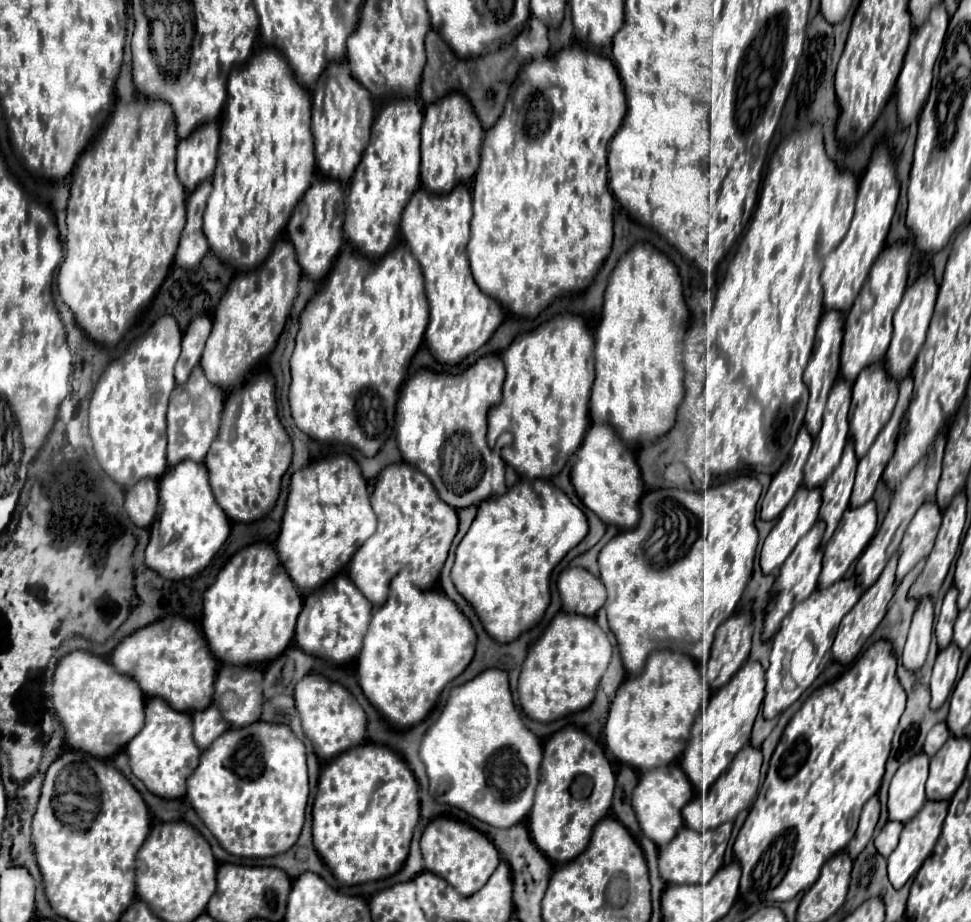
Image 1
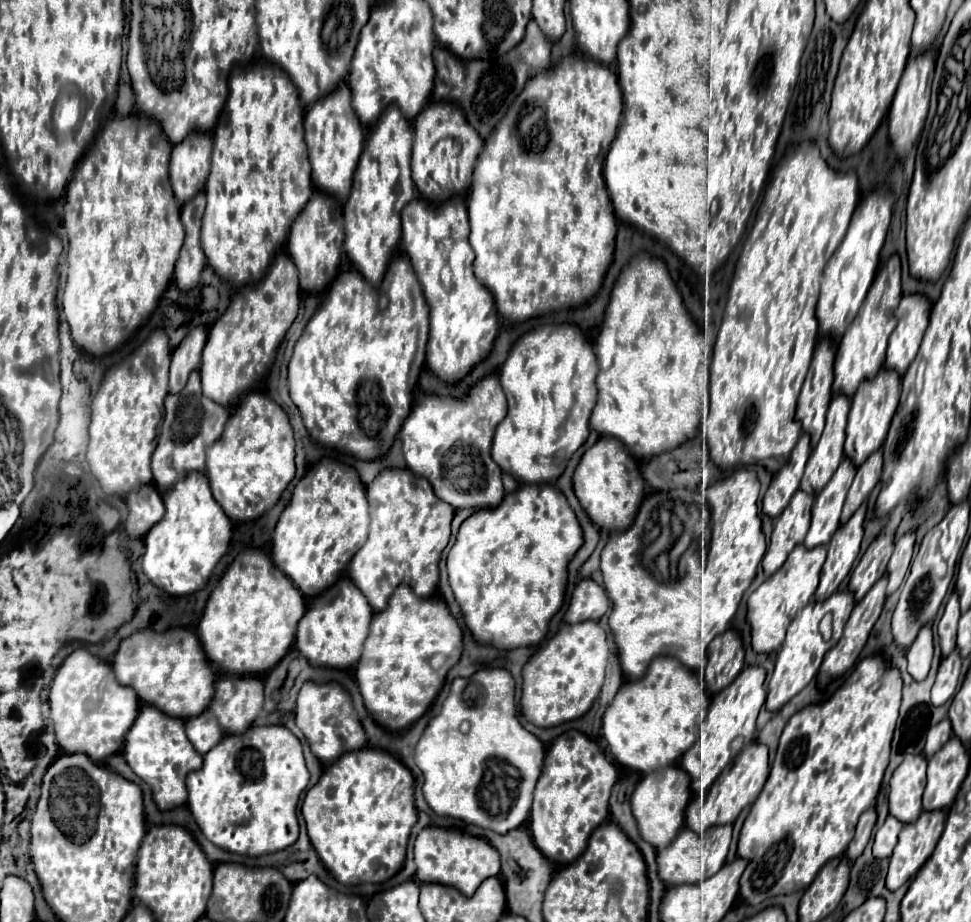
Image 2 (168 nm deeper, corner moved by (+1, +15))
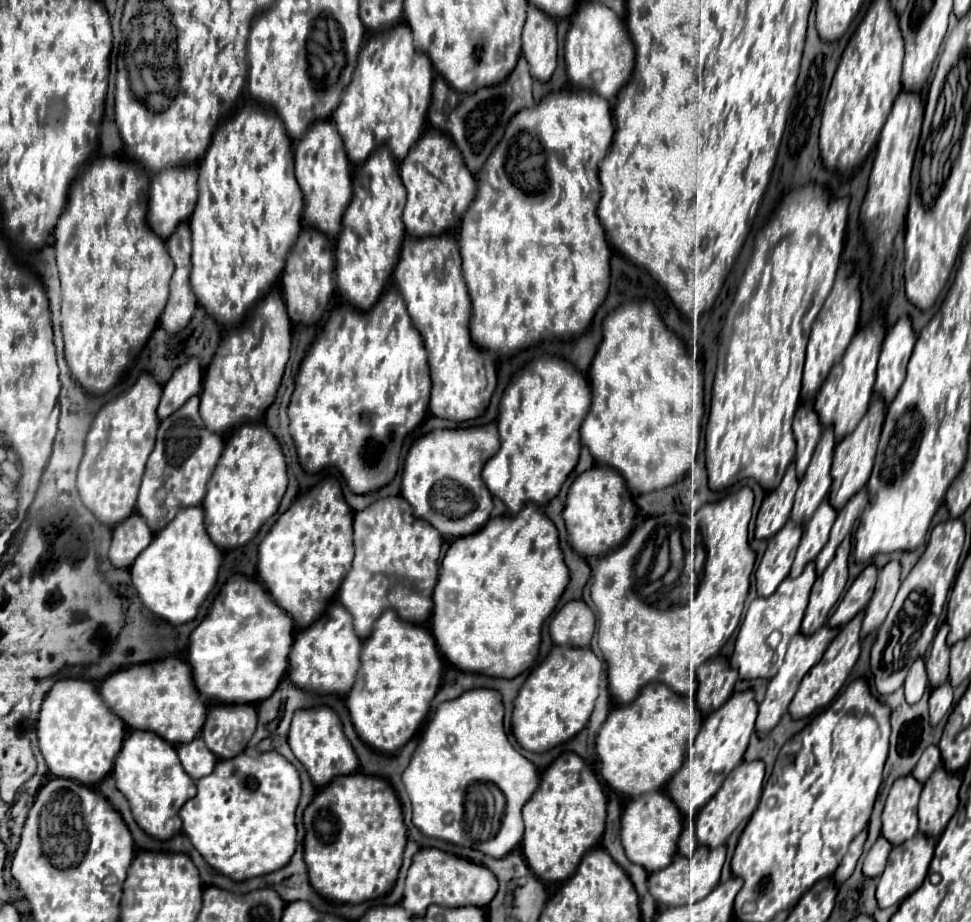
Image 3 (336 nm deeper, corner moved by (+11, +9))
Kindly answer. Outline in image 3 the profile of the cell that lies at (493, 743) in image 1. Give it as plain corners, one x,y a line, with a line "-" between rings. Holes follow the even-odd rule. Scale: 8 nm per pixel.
470,689
452,701
438,705
434,717
426,723
422,739
412,753
408,767
402,773
408,797
412,801
414,825
428,837
450,841
456,845
466,845
484,851
492,857
504,857
508,851
514,851
522,841
524,823
522,823
522,805
536,791
540,777
532,761
518,753
506,733
504,733
504,705
502,695
496,689
-
454,735
456,741
450,743
448,737
-
470,785
486,785
488,789
472,789

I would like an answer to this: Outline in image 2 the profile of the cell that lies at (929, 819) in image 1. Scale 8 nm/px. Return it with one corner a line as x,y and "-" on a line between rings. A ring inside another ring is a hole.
924,811
916,823
904,825
898,845
890,857
886,887
896,891
910,881
932,855
946,823
944,811

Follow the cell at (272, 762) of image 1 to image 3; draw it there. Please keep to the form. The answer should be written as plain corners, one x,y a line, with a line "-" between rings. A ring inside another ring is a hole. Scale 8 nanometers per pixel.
246,751
232,759
218,759
214,771
196,781
198,793
188,799
180,809
182,831
190,837
192,845
216,871
232,877
234,881
244,881
256,875
272,873
296,851
296,805
300,799
300,777
296,767
278,751
266,751
260,755
248,755

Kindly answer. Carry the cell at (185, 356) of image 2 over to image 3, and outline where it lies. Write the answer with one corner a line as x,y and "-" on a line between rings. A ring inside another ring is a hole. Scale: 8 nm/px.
190,357
186,365
178,367
168,379
168,383
162,387
158,417
160,419
168,417
172,411
176,411
176,407
180,407
180,403
184,403
184,399
198,395
200,387
202,387
202,367
198,357

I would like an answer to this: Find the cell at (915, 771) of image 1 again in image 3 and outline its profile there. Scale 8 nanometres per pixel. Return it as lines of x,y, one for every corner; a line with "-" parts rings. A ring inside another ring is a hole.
912,775
898,777
890,787
882,813
882,835
892,845
900,845
918,833
916,807
920,791
922,785

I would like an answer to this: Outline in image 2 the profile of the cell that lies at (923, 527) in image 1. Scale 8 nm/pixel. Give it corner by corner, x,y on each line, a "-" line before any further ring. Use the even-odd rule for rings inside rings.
914,531
906,533
894,547
892,559
888,563
888,591
886,591
888,597
902,585
912,561
912,553
914,553

